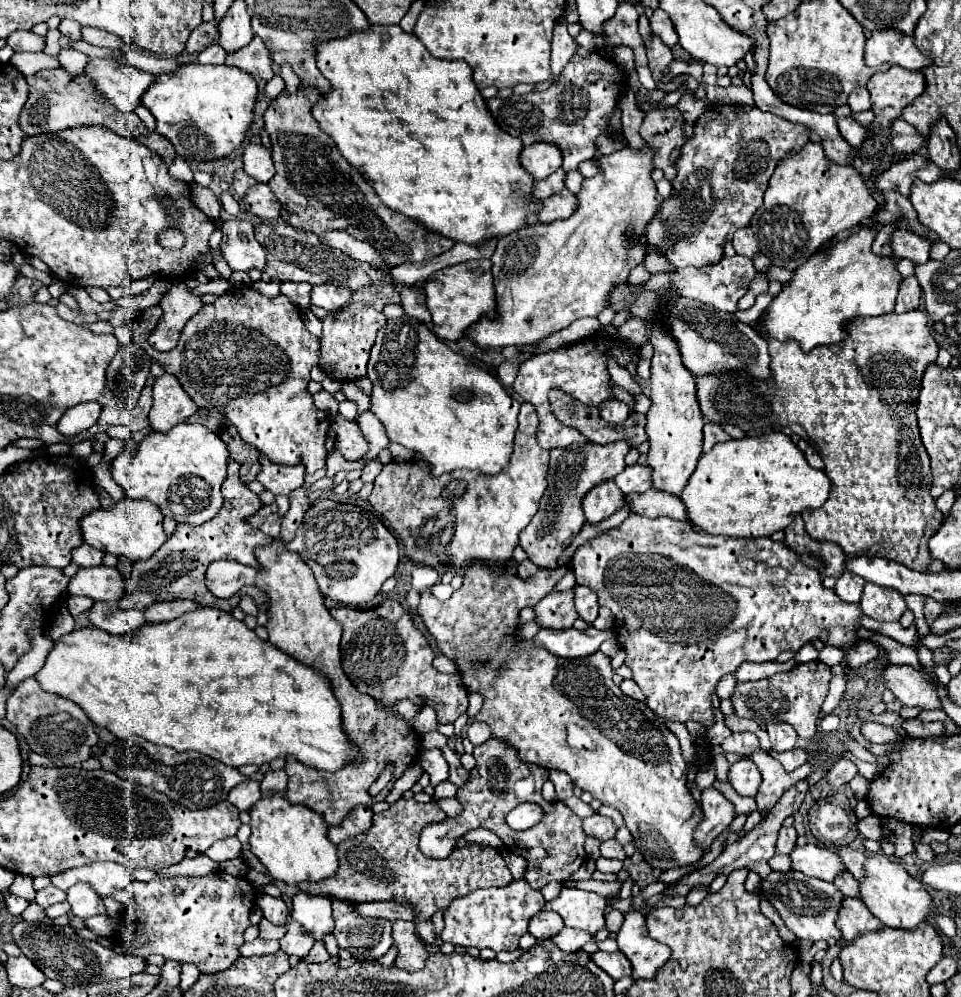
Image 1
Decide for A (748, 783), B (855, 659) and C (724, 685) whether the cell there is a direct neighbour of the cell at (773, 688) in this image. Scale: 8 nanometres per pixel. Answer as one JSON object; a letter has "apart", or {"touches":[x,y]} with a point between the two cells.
{"A":"apart","B":"apart","C":{"touches":[733,690]}}

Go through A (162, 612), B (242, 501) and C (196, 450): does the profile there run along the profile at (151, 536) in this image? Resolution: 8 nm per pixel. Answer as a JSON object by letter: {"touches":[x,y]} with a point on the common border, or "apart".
{"A":"apart","B":{"touches":[153,552]},"C":{"touches":[150,500]}}

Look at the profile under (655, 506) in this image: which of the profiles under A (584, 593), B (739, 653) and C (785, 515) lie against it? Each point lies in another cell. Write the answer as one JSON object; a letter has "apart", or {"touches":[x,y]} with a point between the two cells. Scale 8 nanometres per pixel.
{"A":"apart","B":{"touches":[660,517]},"C":{"touches":[685,508]}}

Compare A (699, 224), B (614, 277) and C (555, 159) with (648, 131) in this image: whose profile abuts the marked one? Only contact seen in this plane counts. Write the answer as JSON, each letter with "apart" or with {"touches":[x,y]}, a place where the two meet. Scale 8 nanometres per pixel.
{"A":{"touches":[677,172]},"B":{"touches":[652,155]},"C":"apart"}

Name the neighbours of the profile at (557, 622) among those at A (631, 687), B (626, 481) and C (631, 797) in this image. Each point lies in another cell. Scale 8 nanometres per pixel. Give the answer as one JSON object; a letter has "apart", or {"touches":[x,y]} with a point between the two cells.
{"A":"apart","B":"apart","C":{"touches":[542,597]}}

